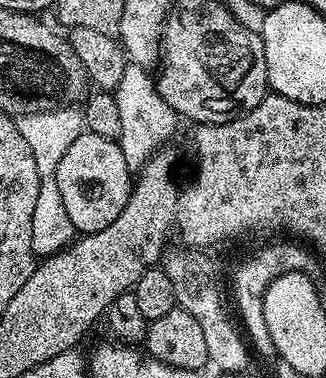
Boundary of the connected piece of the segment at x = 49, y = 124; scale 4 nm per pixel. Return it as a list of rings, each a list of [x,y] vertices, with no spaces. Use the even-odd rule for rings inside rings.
[[[63,105],[55,111],[17,116],[16,122],[20,137],[24,137],[24,141],[28,141],[28,149],[32,149],[36,173],[40,173],[40,194],[36,196],[36,209],[32,209],[32,249],[38,257],[54,255],[58,251],[65,251],[76,238],[72,217],[68,217],[64,197],[60,197],[60,189],[56,185],[56,165],[60,165],[60,157],[64,157],[68,145],[84,134],[82,112],[77,106]]]

